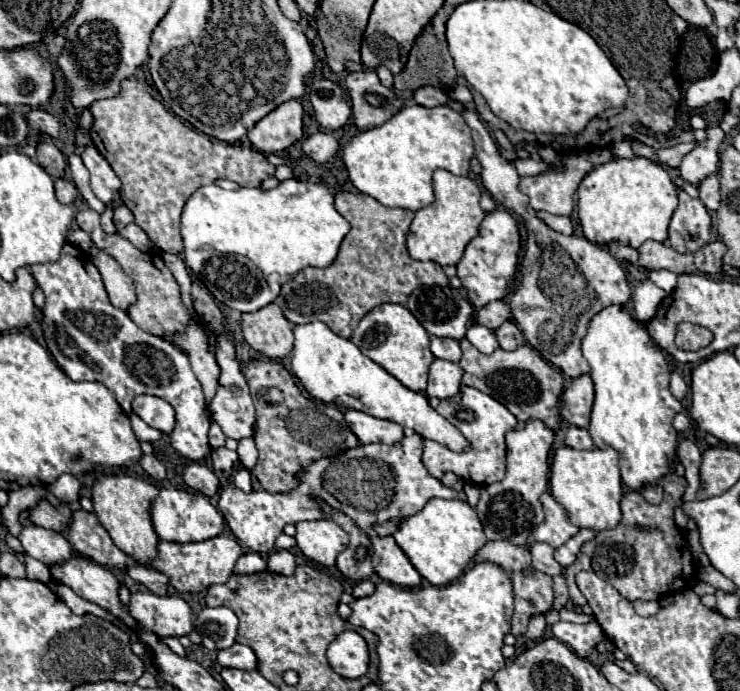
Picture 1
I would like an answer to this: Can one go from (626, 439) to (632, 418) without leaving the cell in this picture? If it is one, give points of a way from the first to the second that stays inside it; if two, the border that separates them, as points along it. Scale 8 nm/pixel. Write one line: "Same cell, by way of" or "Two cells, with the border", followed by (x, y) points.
Same cell, by way of (626, 429)

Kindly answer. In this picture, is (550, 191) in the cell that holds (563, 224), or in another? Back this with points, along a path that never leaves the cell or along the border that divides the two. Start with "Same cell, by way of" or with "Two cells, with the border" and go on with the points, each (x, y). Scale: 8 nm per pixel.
Two cells, with the border (536, 212), (542, 211), (548, 212), (548, 214), (553, 214), (556, 216), (572, 217)

